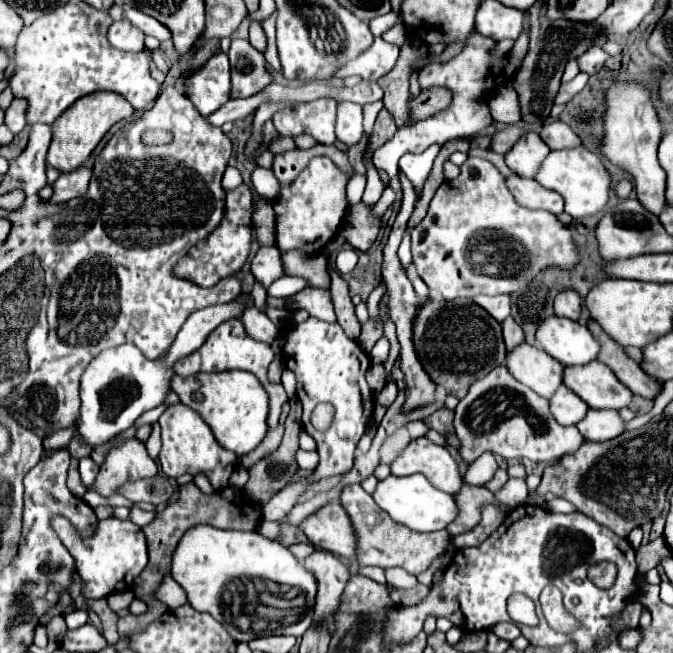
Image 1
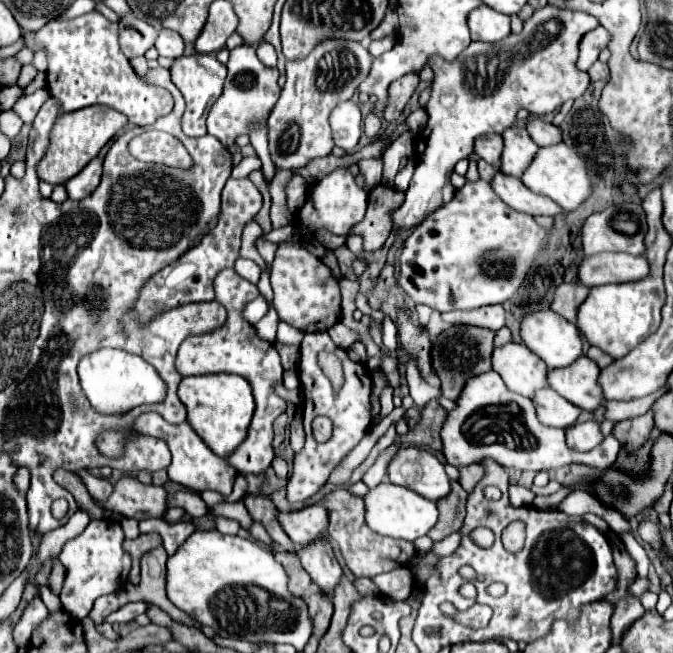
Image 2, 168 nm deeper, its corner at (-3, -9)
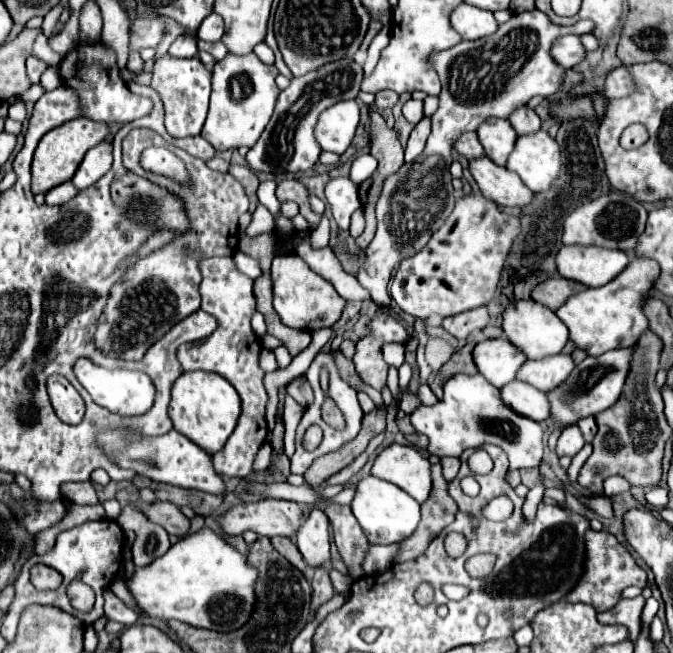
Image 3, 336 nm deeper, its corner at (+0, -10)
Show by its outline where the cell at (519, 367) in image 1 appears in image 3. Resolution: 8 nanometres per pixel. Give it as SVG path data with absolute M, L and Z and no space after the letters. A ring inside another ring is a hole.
M506 337L476 343L472 357L478 373L482 373L494 387L514 381L514 373L526 361L522 351L518 351L518 347L514 347Z

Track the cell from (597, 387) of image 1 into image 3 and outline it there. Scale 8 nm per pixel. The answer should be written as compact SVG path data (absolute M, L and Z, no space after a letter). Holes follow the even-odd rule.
M548 355L546 359L528 359L516 373L516 379L530 383L540 391L550 391L570 375L574 361L570 355Z

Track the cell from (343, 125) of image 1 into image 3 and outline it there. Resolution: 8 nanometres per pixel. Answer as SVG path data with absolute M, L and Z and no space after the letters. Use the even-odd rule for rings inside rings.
M354 99L340 101L322 111L314 127L314 137L320 149L342 155L350 147L350 141L358 127L358 119L360 113Z

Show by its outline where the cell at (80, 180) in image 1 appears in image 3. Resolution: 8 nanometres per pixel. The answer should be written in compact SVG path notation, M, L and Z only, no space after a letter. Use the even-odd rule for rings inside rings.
M102 141L100 145L92 147L84 161L80 163L76 175L72 177L72 183L78 189L86 189L90 185L94 185L102 175L106 175L112 167L112 143Z

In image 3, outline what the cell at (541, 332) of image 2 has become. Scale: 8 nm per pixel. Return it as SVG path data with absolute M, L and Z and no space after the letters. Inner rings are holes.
M520 299L504 309L502 331L510 339L510 343L514 343L528 359L542 359L546 355L556 355L568 343L568 329L558 319L558 315L532 299Z

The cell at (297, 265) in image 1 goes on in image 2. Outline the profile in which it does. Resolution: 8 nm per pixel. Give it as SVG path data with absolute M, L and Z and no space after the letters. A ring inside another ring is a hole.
M299 240L279 242L275 252L275 262L271 266L271 288L273 288L273 308L279 318L301 332L321 332L333 326L341 316L341 292L339 284L333 280L331 270L311 254Z

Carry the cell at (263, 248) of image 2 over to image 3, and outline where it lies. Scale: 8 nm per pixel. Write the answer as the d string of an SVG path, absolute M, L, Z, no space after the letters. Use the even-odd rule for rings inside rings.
M258 203L256 211L254 211L254 217L252 217L252 223L248 225L246 233L248 233L250 237L256 237L256 235L266 233L266 231L270 231L270 229L274 229L274 217L272 217L272 213L270 213L262 203Z

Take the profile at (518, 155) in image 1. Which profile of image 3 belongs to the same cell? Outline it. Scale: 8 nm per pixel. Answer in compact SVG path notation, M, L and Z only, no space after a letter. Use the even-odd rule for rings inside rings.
M488 117L478 129L478 139L484 147L484 153L498 165L506 165L506 159L516 143L516 131L506 119Z

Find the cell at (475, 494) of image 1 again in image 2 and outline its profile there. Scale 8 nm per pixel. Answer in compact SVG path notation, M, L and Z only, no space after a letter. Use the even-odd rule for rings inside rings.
M453 482L451 494L437 502L437 506L441 510L441 518L439 518L437 526L429 532L429 538L433 542L439 542L445 536L461 530L463 520L465 520L465 504L467 504L467 492L463 490L463 486L459 482Z

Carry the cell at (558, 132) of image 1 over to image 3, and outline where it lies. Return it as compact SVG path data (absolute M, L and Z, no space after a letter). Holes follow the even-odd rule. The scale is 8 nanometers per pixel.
M528 105L518 107L510 117L508 117L510 125L514 127L514 131L518 135L526 135L526 133L534 133L540 129L540 117L534 113L534 109L530 109Z

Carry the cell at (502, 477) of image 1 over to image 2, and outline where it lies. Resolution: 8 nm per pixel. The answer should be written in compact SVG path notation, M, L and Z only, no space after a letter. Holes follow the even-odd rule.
M473 464L473 466L465 466L465 470L459 470L461 472L461 478L459 478L459 484L467 490L467 492L473 492L473 488L479 484L479 480L485 476L485 466L483 464Z

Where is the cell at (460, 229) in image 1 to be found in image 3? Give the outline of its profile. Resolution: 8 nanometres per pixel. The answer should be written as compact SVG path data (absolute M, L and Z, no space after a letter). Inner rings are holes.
M464 195L456 201L446 223L432 235L430 243L414 257L404 259L394 275L390 295L402 311L426 319L430 315L450 317L486 305L498 287L502 263L510 243L518 235L518 219L498 211L482 195Z

